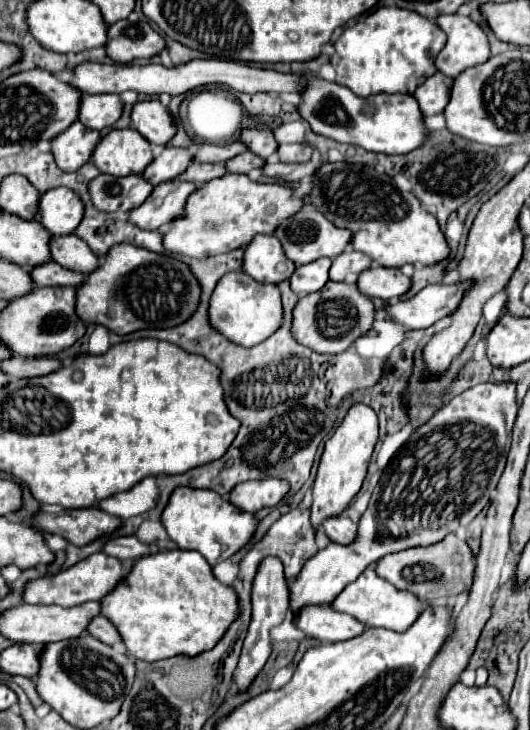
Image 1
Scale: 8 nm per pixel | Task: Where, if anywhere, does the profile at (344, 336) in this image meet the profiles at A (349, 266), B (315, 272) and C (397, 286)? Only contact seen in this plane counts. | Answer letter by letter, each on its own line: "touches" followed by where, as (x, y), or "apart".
A: touches (342, 281)
B: touches (315, 292)
C: touches (361, 291)

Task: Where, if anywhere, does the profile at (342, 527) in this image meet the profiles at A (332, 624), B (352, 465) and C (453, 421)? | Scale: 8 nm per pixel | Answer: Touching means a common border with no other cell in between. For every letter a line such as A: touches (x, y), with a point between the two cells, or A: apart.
A: apart
B: touches (331, 516)
C: touches (352, 542)

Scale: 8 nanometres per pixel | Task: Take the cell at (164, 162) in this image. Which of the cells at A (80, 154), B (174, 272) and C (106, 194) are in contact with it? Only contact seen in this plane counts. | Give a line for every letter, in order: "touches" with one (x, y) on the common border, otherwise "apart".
A: apart
B: apart
C: touches (147, 180)

